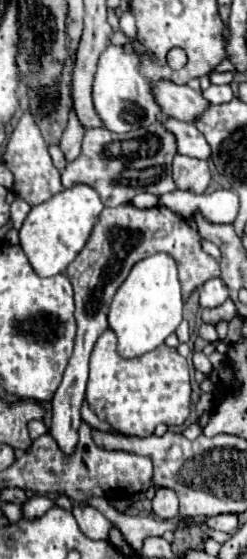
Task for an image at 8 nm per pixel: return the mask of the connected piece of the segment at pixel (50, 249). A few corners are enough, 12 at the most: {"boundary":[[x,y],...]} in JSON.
{"boundary":[[83,184],[31,208],[19,240],[37,276],[85,246],[101,198]]}

